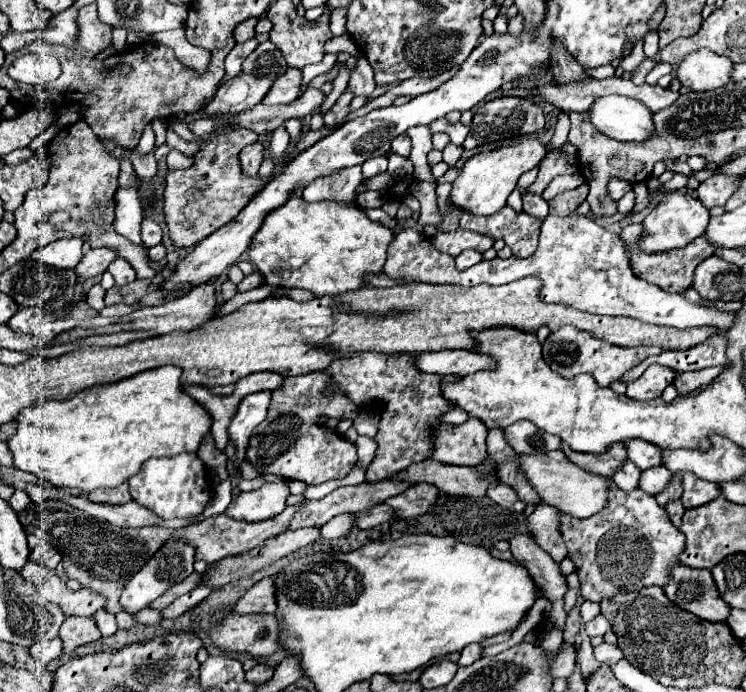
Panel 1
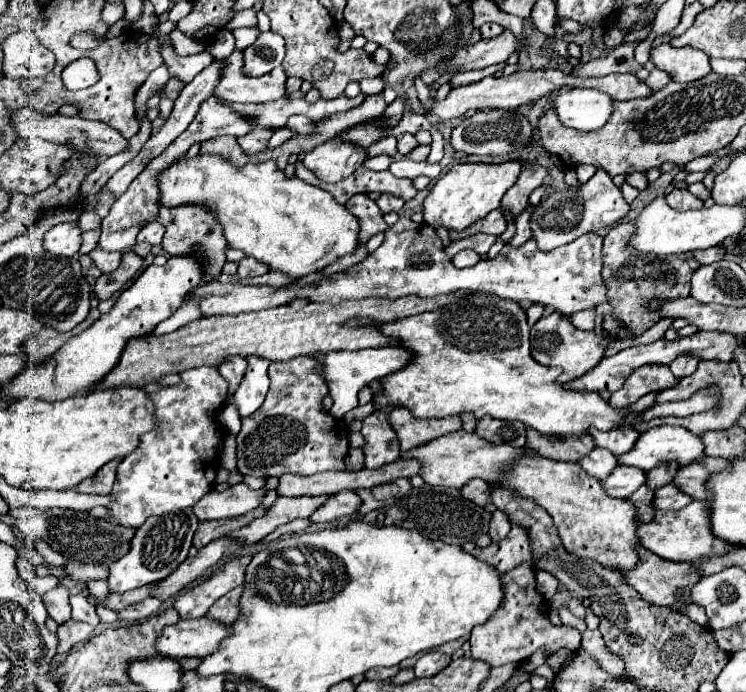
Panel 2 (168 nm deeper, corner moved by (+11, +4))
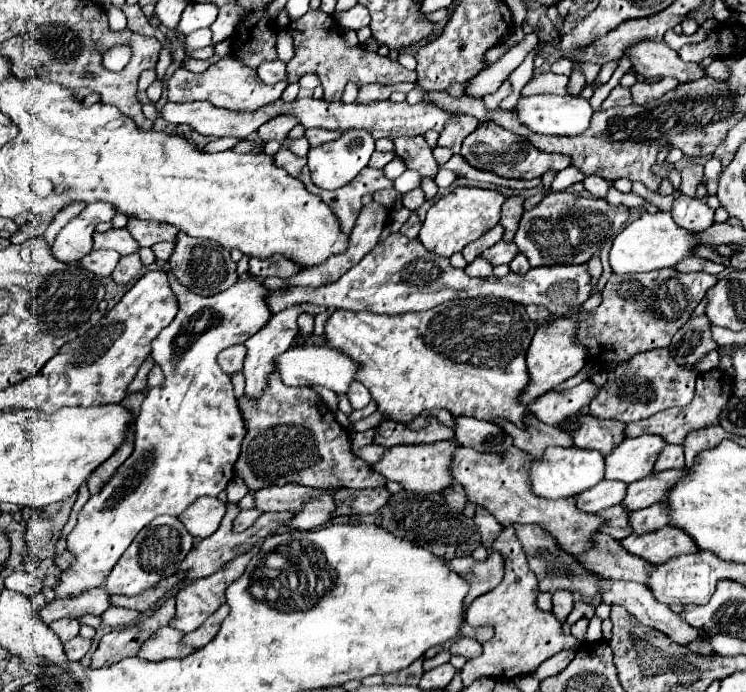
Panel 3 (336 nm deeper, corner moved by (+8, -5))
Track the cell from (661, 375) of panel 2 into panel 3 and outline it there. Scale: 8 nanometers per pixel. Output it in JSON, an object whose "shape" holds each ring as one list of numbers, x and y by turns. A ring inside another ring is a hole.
{"shape":[[669,349,645,351,631,357,627,363,619,365,613,373,609,373,607,383,591,401,589,409,591,415,599,419,617,419,623,423,639,421,669,407,689,405,695,393,695,379,697,375,693,371,675,365,673,357,669,355]]}

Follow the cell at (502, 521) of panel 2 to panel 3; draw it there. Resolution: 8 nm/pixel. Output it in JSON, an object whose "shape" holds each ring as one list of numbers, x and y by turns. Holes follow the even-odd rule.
{"shape":[[483,507,477,509,477,515,475,515,475,523,479,527,479,533,481,533,481,541,485,543,487,549,491,549,491,545,495,543,495,537,501,533,503,525,489,513,485,511]]}

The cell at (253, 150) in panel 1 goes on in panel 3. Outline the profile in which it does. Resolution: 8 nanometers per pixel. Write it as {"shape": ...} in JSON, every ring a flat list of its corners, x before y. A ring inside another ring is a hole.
{"shape":[[275,117,273,121,267,121,263,127,259,127,257,135,263,143,269,143,269,141,281,143,297,123,299,121,295,117]]}

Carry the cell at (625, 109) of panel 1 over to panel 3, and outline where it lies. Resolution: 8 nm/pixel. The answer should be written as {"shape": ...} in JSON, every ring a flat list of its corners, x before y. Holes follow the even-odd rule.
{"shape":[[531,95,521,97,517,103,517,115,519,121,525,123,531,131,543,133,543,135,561,135,561,137,575,137,583,135,587,131,587,125,591,125,593,109,589,101,575,97,575,95]]}

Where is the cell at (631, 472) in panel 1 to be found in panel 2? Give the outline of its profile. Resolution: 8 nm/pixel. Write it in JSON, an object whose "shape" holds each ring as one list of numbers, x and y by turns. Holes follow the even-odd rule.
{"shape":[[594,448,590,454,584,456,584,460,578,460,578,464,588,476,596,480,604,480,612,472,612,468,618,466,614,454,606,448]]}

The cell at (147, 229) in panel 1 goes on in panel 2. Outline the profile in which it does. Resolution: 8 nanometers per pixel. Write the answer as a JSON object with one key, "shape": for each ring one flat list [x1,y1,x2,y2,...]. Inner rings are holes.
{"shape":[[152,222,152,224,146,224,140,230,138,242,148,242,152,246,160,246,162,244,162,236,164,236,164,226,158,224,158,222]]}

